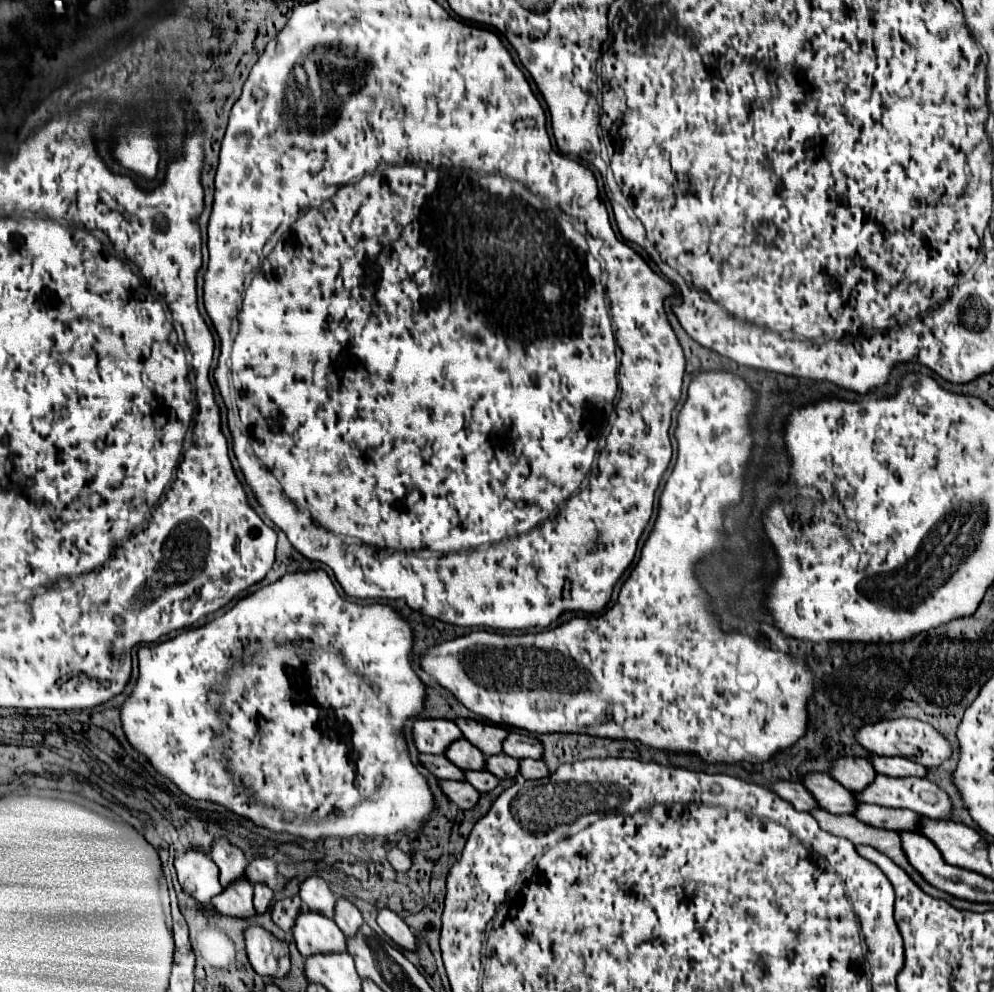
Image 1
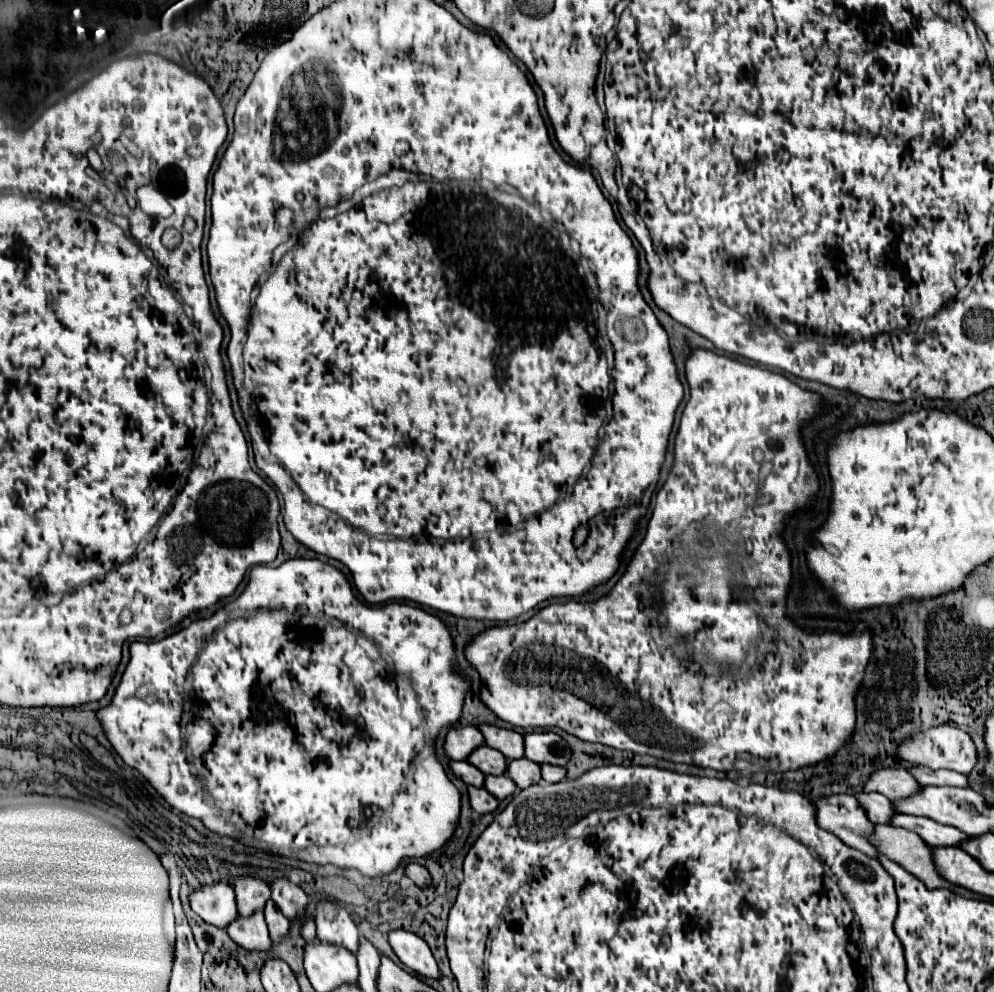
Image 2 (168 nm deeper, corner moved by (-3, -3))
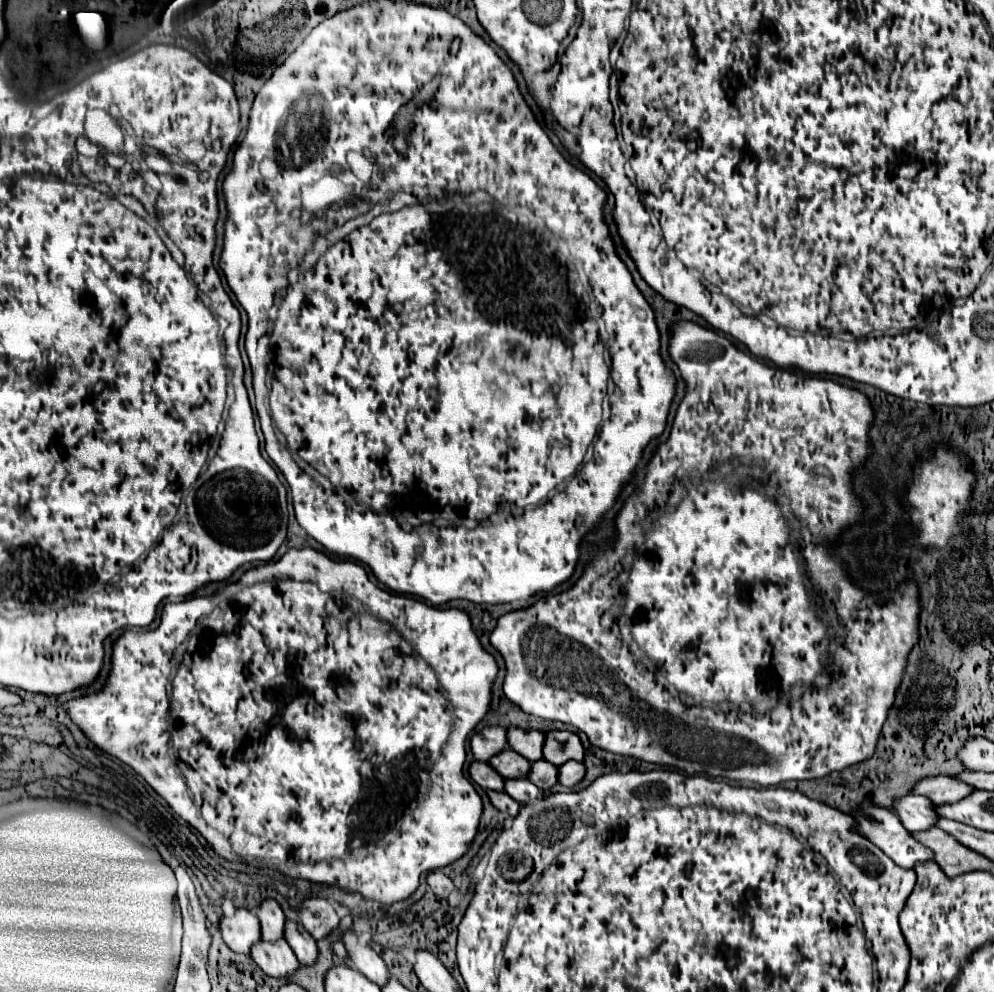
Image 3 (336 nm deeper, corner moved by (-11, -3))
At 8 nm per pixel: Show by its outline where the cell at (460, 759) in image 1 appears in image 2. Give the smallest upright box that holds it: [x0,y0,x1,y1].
[466,744,508,774]

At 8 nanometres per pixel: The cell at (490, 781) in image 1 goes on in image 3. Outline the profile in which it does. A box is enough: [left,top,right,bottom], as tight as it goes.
[506,778,542,804]

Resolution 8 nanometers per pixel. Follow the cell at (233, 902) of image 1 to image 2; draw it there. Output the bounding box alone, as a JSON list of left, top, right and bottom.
[226,910,272,952]

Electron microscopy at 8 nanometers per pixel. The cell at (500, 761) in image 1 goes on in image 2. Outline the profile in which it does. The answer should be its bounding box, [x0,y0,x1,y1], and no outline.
[506,758,540,788]

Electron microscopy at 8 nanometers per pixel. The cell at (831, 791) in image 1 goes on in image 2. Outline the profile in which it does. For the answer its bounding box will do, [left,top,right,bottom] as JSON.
[856,792,894,824]

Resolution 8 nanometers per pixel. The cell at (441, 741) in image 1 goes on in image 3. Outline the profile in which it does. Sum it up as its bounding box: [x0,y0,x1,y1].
[470,726,506,762]

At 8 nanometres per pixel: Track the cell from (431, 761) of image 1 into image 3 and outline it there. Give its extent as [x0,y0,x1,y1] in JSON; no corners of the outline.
[470,762,504,790]

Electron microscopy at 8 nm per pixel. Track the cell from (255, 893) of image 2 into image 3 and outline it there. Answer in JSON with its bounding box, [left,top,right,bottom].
[258,900,286,942]

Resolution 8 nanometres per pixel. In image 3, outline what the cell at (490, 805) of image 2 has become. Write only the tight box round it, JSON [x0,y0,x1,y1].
[488,792,520,816]

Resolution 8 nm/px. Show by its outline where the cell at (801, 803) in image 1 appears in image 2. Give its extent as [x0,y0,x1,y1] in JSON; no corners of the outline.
[814,794,878,858]

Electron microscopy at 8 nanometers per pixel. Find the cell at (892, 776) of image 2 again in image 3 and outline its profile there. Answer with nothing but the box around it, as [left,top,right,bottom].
[914,776,976,804]

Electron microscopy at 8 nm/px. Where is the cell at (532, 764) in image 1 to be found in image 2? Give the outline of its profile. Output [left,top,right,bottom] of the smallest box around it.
[540,764,566,784]

